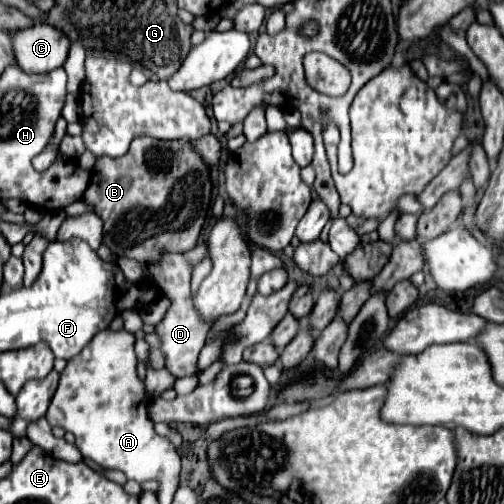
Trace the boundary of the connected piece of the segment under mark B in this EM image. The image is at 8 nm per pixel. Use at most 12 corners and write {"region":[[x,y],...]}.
{"region":[[186,141],[100,157],[82,201],[116,257],[196,247],[210,173]]}

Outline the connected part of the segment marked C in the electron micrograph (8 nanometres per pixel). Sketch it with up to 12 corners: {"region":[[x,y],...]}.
{"region":[[40,23],[14,33],[26,73],[64,65],[70,39]]}

